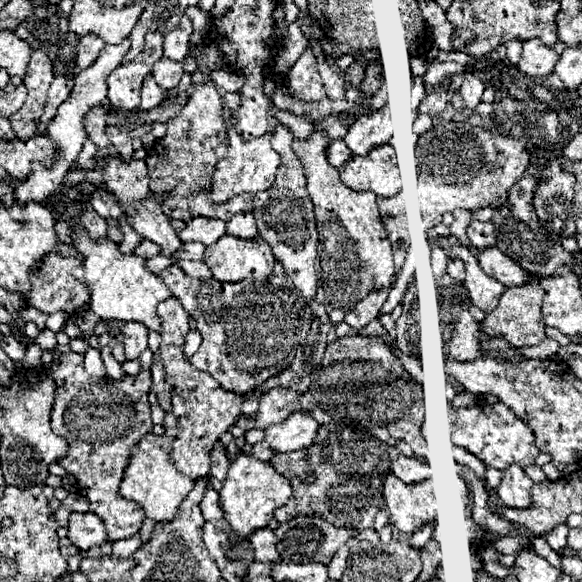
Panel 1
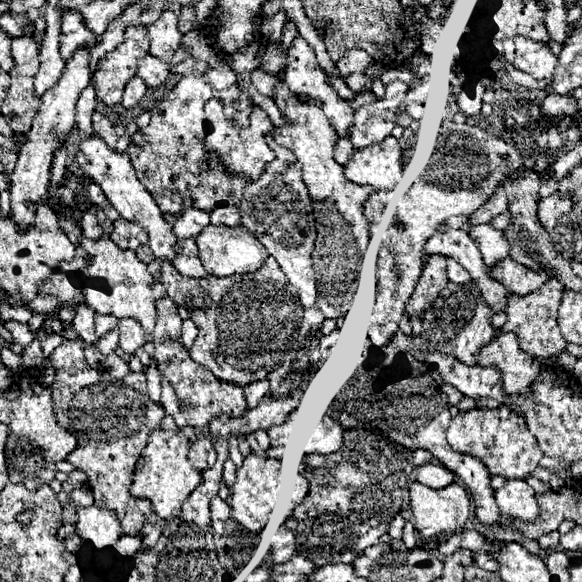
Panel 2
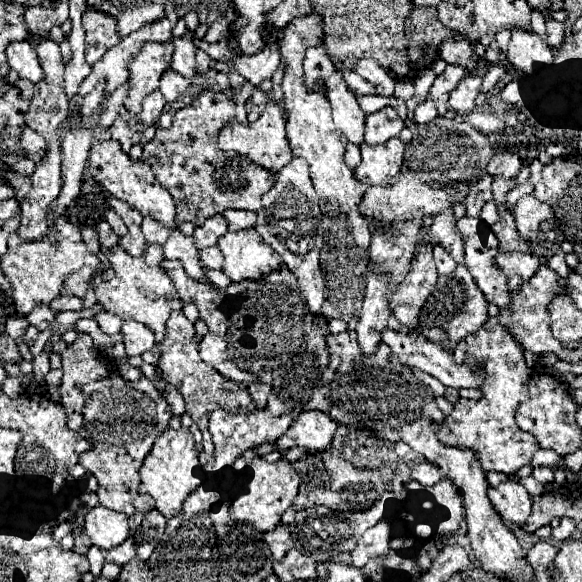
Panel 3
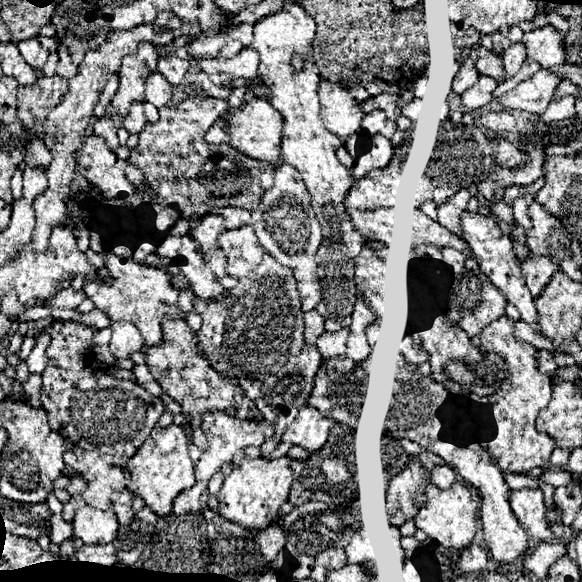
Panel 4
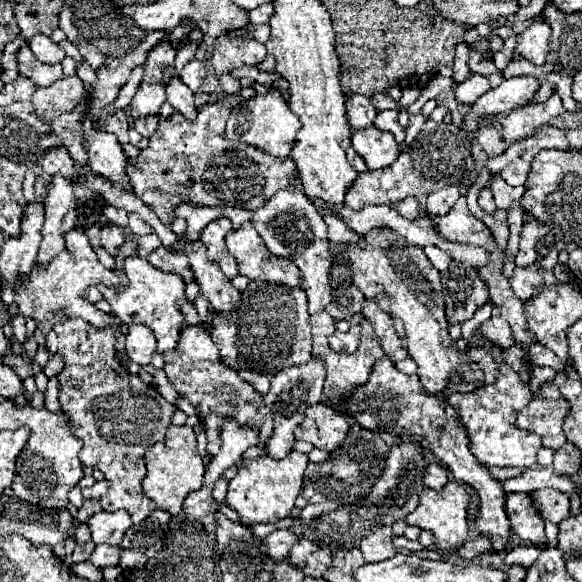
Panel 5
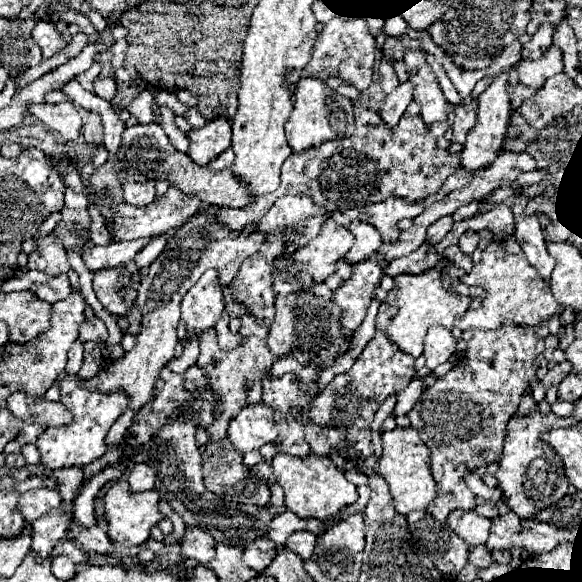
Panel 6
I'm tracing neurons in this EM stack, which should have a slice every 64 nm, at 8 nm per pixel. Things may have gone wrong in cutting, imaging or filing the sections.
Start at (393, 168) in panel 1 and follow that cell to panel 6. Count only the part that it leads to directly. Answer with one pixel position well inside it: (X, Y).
(207, 140)

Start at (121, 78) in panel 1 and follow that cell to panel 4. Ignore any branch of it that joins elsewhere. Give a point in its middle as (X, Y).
(135, 69)

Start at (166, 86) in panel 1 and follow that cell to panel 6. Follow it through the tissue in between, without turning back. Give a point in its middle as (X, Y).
(394, 104)

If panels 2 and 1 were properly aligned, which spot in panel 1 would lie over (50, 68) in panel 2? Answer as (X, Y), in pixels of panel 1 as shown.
(67, 79)

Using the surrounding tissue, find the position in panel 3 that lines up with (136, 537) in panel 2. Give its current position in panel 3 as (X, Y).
(139, 538)

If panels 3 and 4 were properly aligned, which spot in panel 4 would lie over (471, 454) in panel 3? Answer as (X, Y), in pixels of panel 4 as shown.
(485, 455)

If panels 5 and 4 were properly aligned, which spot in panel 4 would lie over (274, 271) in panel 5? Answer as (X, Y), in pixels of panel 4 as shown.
(270, 271)

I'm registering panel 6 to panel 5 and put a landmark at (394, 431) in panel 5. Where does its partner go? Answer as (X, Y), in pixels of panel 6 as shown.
(187, 431)

